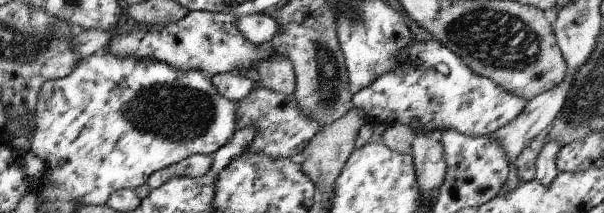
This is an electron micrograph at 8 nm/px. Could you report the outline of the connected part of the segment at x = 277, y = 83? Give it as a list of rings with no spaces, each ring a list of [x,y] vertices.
[[[279,54],[269,56],[267,61],[257,64],[253,73],[259,83],[276,93],[293,95],[296,89],[296,74],[292,62]]]

